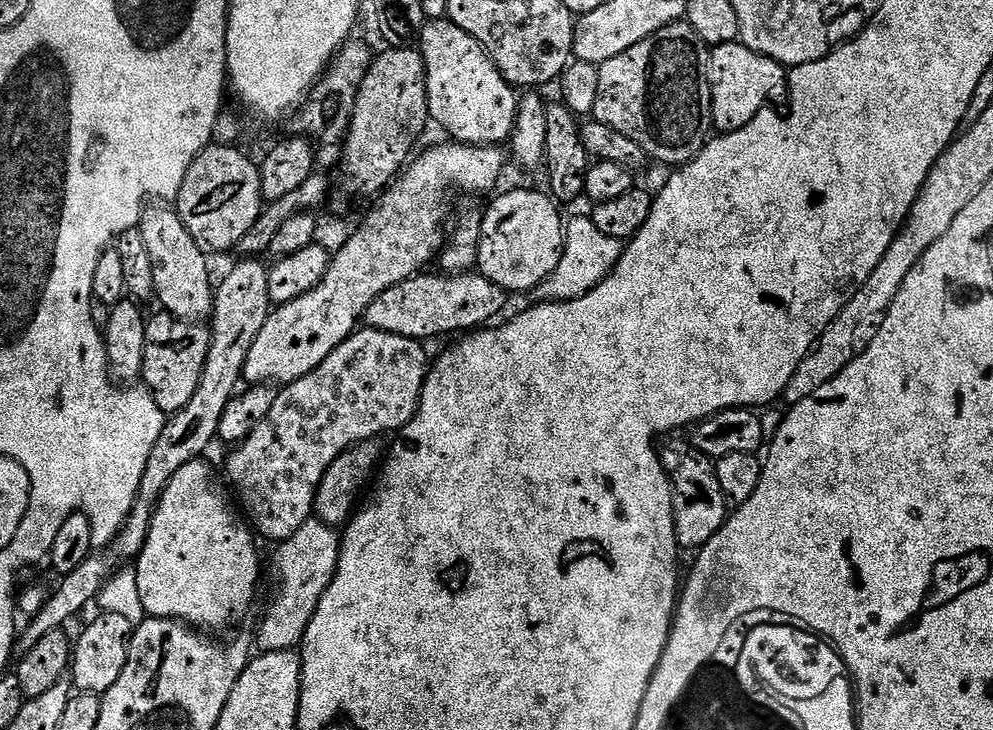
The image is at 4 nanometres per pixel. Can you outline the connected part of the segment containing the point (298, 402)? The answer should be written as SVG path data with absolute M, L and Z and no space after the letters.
M364 326L352 333L346 342L338 345L332 353L314 370L310 370L310 374L306 374L302 378L298 378L293 384L283 385L277 391L274 398L274 406L270 406L270 414L266 414L266 418L262 418L262 422L258 422L258 426L254 426L254 434L250 434L250 438L246 438L243 444L237 444L231 449L232 452L228 456L228 476L227 479L232 479L231 487L236 487L235 495L240 495L239 503L244 503L243 511L248 511L247 519L250 521L251 527L257 533L260 532L268 540L276 540L275 542L283 542L290 539L298 530L298 526L302 526L307 520L313 519L314 509L316 506L316 491L322 482L322 478L326 474L326 470L330 470L330 466L336 459L343 454L348 448L352 448L355 444L360 444L364 440L376 440L380 438L383 432L395 433L404 425L411 422L416 416L416 411L420 405L420 395L424 389L424 379L428 377L428 369L430 367L430 356L424 353L425 345L418 340L411 340L405 336L398 334L386 334L379 332L373 328Z

